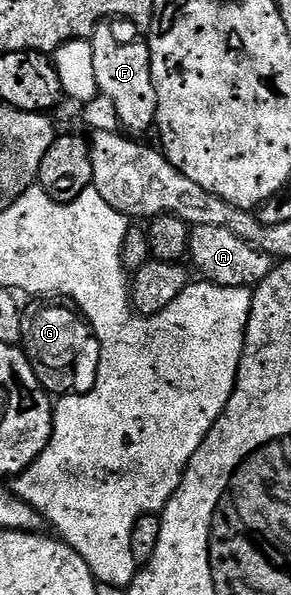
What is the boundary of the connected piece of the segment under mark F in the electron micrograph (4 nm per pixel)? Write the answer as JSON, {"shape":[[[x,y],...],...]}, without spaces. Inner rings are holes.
{"shape":[[[110,26],[96,27],[90,38],[97,85],[101,94],[113,101],[120,128],[128,136],[143,137],[147,130],[155,127],[157,113],[157,89],[153,85],[151,72],[151,48],[146,42],[122,43],[107,27]]]}

